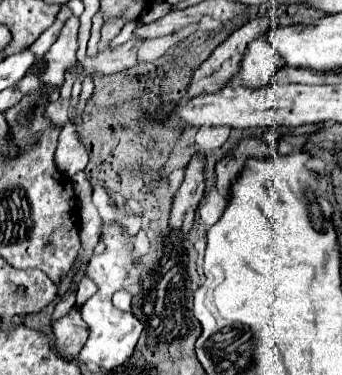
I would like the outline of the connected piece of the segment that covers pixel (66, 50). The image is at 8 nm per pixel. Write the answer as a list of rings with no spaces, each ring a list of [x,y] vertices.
[[[70,17],[66,25],[60,29],[60,35],[56,43],[48,49],[48,53],[42,57],[42,61],[48,63],[46,73],[42,73],[42,79],[48,85],[60,87],[64,81],[64,71],[74,67],[76,63],[76,35],[78,35],[78,17]]]

